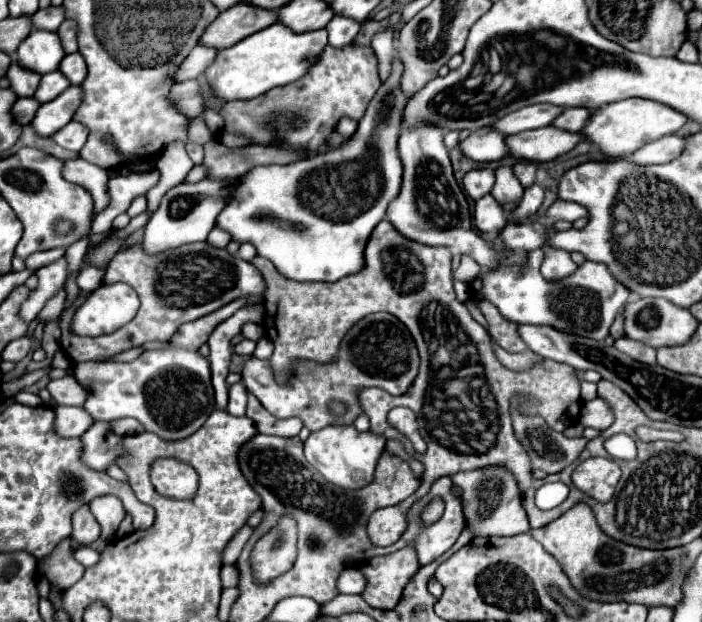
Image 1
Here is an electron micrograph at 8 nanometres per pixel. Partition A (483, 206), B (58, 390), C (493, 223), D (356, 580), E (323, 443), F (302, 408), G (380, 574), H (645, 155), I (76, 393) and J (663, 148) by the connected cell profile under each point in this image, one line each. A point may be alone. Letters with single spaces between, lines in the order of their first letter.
A C
B I
D
E
F
G
H J

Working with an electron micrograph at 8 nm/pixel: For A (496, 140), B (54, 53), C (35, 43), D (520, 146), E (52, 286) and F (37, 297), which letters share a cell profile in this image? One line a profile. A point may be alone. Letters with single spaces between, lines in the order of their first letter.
A
B C
D
E F

